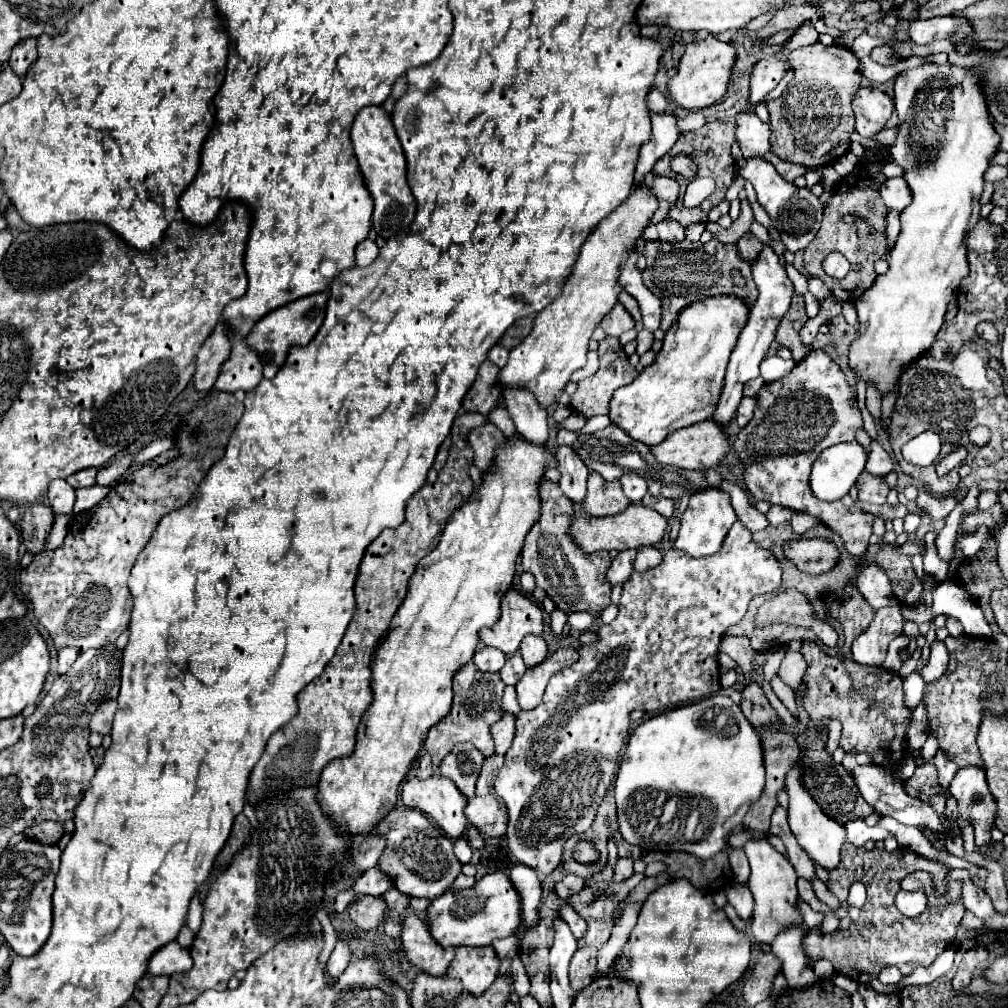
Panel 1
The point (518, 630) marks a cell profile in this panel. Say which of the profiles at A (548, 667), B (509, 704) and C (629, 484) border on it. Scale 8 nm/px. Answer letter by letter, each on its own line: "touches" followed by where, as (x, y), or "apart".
A: apart
B: apart
C: apart

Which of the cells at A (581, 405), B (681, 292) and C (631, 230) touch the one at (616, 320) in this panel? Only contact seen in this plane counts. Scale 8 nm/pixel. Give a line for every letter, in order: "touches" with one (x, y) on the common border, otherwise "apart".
A: touches (612, 335)
B: apart
C: touches (608, 312)

